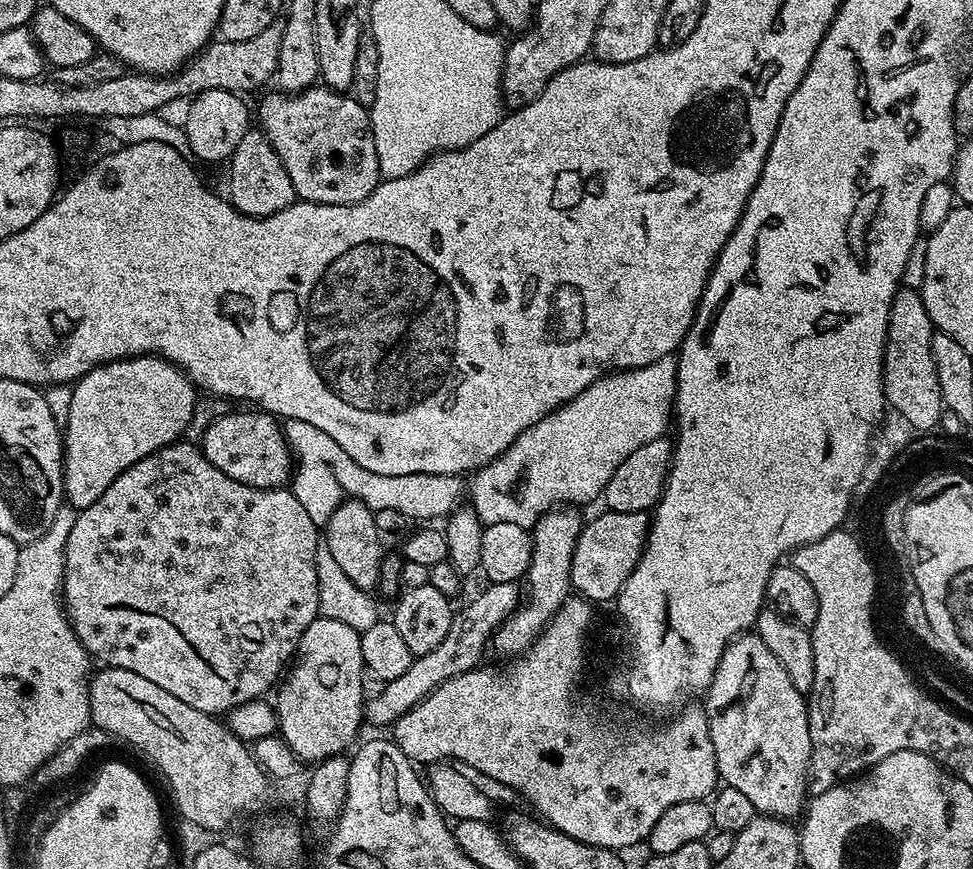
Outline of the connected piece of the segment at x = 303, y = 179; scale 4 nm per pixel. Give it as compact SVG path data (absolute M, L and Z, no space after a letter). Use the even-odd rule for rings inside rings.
M313 86L295 94L271 91L265 91L259 97L260 105L254 108L254 116L260 119L259 131L266 134L278 158L282 158L282 166L286 166L286 174L290 174L290 182L294 182L297 197L315 204L357 204L366 199L382 179L369 109L360 105L351 94L323 86Z

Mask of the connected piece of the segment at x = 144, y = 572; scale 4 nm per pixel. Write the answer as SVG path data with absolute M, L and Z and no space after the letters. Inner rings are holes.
M184 443L167 444L165 448L134 462L134 466L118 474L118 478L106 486L106 494L102 494L94 506L77 511L74 530L70 530L70 538L66 542L62 603L74 634L93 661L101 660L101 665L110 668L134 670L134 674L162 686L162 690L174 694L174 698L182 698L186 706L194 706L194 710L227 714L246 702L261 699L268 694L264 692L273 691L286 665L295 657L302 634L306 634L310 622L320 615L317 559L322 532L318 524L316 528L315 518L308 513L308 504L287 487L255 488L234 482L234 478L222 474L218 466L210 466L197 445L195 448Z

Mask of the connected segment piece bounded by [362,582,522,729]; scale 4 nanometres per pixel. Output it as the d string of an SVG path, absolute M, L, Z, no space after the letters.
M498 582L489 583L488 588L484 588L465 608L457 607L455 609L452 621L450 622L450 631L446 633L446 638L442 638L439 646L434 646L430 654L422 654L415 657L412 665L406 670L406 674L398 678L387 681L376 696L367 701L364 705L363 719L369 720L378 727L387 729L396 723L406 710L418 706L431 694L442 682L450 678L458 678L458 674L466 674L472 668L481 667L484 651L489 651L492 643L492 636L501 626L508 621L516 609L520 607L522 599L522 588L519 583Z

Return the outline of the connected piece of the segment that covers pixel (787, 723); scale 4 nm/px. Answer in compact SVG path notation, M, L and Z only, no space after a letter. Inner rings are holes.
M741 634L724 647L703 700L719 779L746 794L757 813L787 821L799 817L806 807L812 753L808 701L762 638Z

